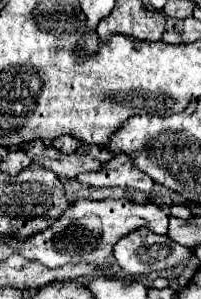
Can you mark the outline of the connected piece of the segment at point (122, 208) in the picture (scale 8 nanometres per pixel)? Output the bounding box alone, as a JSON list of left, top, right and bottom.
[19,200,169,276]

